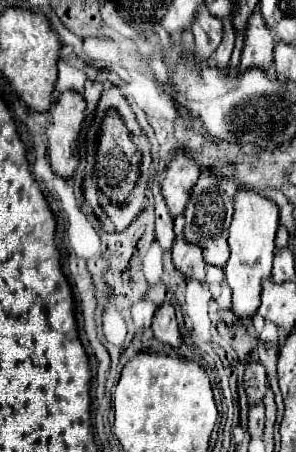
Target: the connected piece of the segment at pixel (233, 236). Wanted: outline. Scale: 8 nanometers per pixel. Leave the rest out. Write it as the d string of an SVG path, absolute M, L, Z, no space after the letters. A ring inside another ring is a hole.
M241 188L235 194L235 214L229 226L229 248L231 258L225 266L227 284L233 292L233 314L241 320L253 318L259 308L261 298L261 284L263 280L271 278L271 260L275 254L275 232L279 228L279 210L277 206L251 192L249 188Z

